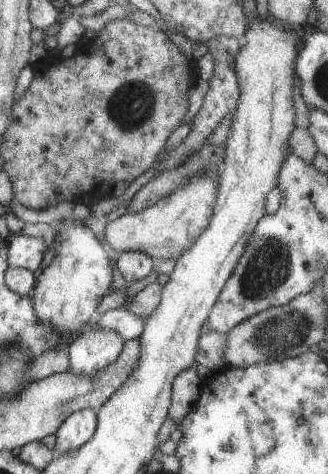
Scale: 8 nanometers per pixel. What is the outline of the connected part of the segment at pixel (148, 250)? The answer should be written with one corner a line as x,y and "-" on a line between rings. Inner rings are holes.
205,171
192,176
172,193
159,198
143,210
126,212
104,226
105,242
117,252
139,251
156,261
176,259
183,254
205,230
216,199
219,171
212,175

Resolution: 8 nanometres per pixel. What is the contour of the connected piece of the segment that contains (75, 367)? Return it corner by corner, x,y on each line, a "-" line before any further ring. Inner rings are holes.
95,327
77,335
69,344
69,370
78,375
90,375
105,368
121,352
124,338
115,331

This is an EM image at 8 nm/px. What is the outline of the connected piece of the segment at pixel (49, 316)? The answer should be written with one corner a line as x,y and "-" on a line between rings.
61,219
53,223
52,226
53,241
57,240
59,244
55,248
55,256
53,256
49,265
36,273
36,283
29,297
32,300
33,314
40,323
43,323
46,327
54,327
61,333
73,334
89,322
97,303
107,292
109,285
114,282
111,279
111,264
109,264
109,258
103,249
104,247
95,238
95,233
84,227
79,220

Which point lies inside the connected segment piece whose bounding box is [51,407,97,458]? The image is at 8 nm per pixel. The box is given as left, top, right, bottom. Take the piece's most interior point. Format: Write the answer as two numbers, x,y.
79,425

